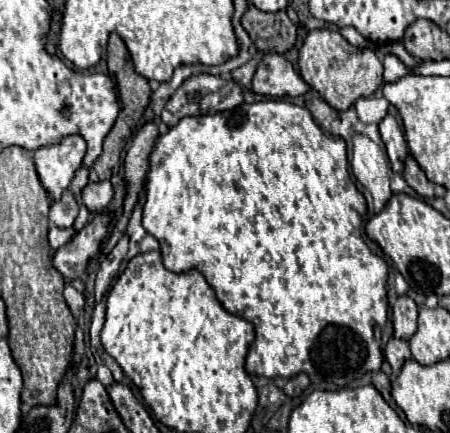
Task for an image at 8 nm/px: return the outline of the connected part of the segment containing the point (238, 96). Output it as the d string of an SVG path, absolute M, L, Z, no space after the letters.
M198 74L198 76L192 76L190 80L186 80L172 94L172 98L168 100L168 104L162 110L162 122L168 126L174 126L174 124L178 124L178 120L182 120L186 116L204 116L204 114L230 110L242 102L244 102L244 92L242 92L242 86L238 82L224 80L224 78L212 76L212 74Z

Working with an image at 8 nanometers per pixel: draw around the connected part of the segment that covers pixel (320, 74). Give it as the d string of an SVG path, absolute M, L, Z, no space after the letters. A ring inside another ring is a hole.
M312 30L304 38L298 52L300 76L310 84L332 108L346 110L354 100L370 96L382 84L382 62L368 48L352 46L340 32L332 30Z

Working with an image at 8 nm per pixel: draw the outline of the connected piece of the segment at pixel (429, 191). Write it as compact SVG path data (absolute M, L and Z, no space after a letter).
M412 156L406 158L402 176L404 176L404 180L408 182L408 186L412 186L420 196L426 196L426 198L434 196L434 182L430 182L430 180L426 178L424 170L418 166L418 162L416 162Z

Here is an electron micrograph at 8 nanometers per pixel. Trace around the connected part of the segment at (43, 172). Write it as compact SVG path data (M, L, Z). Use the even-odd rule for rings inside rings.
M68 136L56 146L38 148L34 152L34 164L40 184L52 200L60 200L62 192L70 186L74 172L82 166L86 154L86 142L80 136Z

